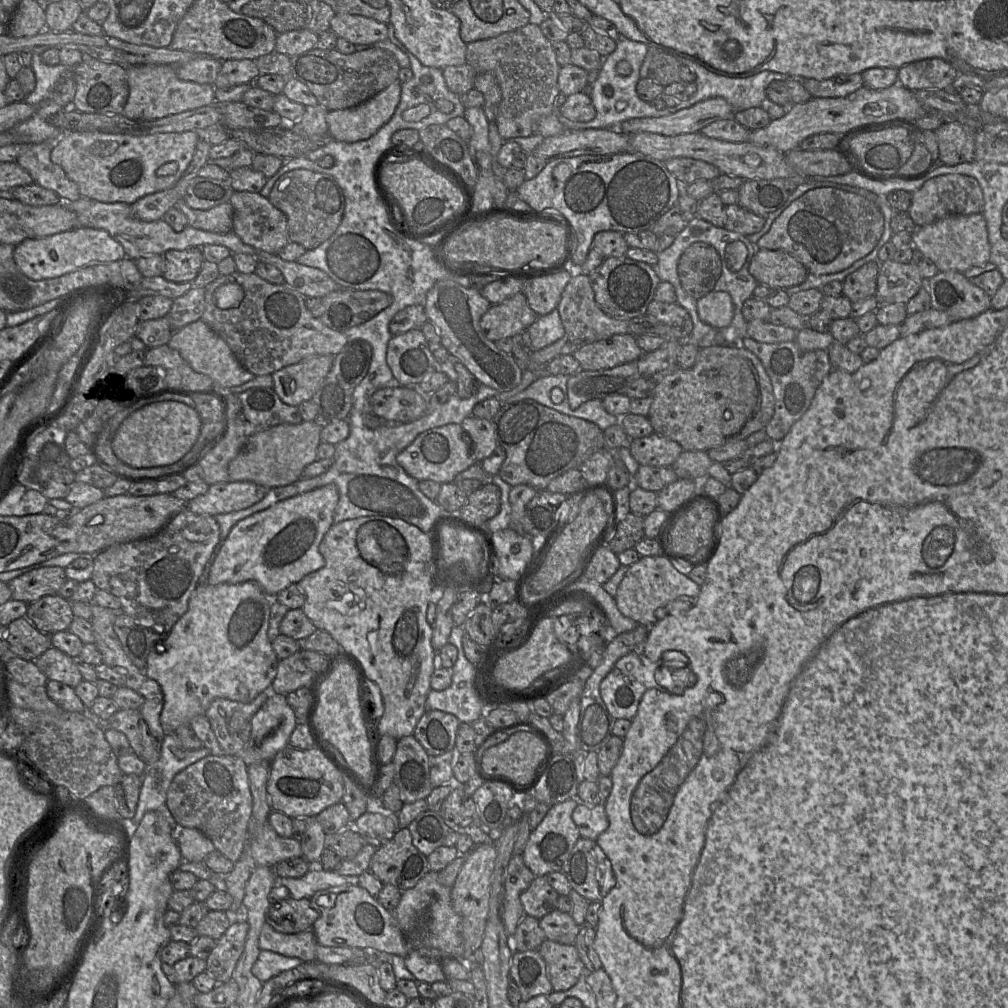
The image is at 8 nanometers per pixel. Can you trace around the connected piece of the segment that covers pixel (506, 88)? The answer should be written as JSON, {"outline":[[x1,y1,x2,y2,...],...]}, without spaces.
{"outline":[[528,23,497,37,467,44,466,63,476,74,491,73,498,82,502,99,496,124,504,141,535,134,537,123,558,111,555,110,555,99,560,93,558,75,561,66,556,60,551,42,539,25]]}

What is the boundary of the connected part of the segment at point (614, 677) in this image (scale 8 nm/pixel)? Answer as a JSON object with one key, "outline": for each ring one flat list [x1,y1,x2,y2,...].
{"outline":[[632,651,617,660,612,670,600,683,600,695,603,699,608,712,614,719,632,720,638,711,638,706,644,695,649,689,657,689,671,695,680,695,694,683,693,673,690,673,690,679,682,678,682,673,669,671,669,682,661,680,659,672,662,662,650,661,641,651]]}

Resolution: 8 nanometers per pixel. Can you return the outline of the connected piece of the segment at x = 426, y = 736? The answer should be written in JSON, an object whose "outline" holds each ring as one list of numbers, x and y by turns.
{"outline":[[426,710,413,731,413,736,429,756,438,756,455,749,460,721,453,714]]}

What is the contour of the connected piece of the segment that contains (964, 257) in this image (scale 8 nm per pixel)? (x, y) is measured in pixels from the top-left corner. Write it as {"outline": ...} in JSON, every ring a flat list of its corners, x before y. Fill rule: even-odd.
{"outline":[[982,213,950,215,934,223,919,227,912,234,915,250,930,258,942,271,964,273,972,267,984,266,990,259,987,223]]}

